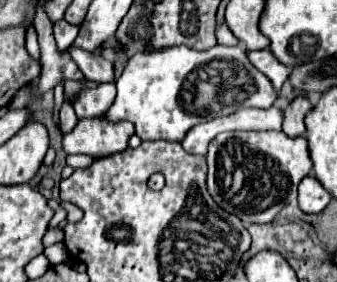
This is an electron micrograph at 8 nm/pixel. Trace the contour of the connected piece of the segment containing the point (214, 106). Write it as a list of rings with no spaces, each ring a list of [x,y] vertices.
[[[216,44],[210,50],[198,52],[188,46],[174,46],[166,50],[156,50],[156,52],[140,52],[132,58],[132,62],[126,64],[122,76],[116,82],[118,94],[110,110],[104,114],[112,120],[128,120],[134,124],[136,134],[142,140],[172,140],[172,142],[182,142],[184,134],[194,128],[200,122],[208,122],[218,116],[228,116],[240,108],[270,108],[276,100],[276,90],[272,82],[252,62],[248,62],[246,48],[244,46],[220,46]]]

